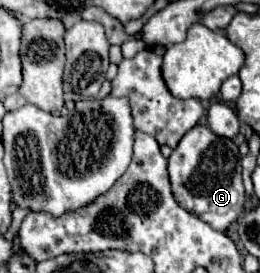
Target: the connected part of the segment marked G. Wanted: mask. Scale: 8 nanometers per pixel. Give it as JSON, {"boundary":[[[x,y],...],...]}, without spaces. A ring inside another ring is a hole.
{"boundary":[[[196,124],[184,134],[168,156],[168,174],[174,200],[214,230],[224,232],[244,212],[244,184],[238,146],[230,138],[216,136],[206,124]]]}

